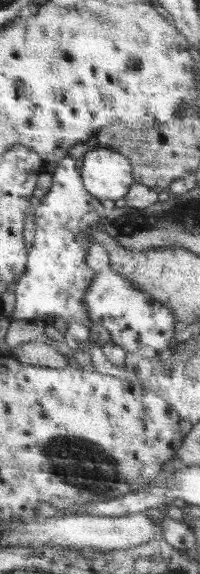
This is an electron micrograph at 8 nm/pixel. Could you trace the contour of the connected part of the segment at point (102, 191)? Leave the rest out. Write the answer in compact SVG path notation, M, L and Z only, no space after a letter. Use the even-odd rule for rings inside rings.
M96 149L84 155L82 179L86 191L98 201L126 199L138 183L130 157L114 149Z

